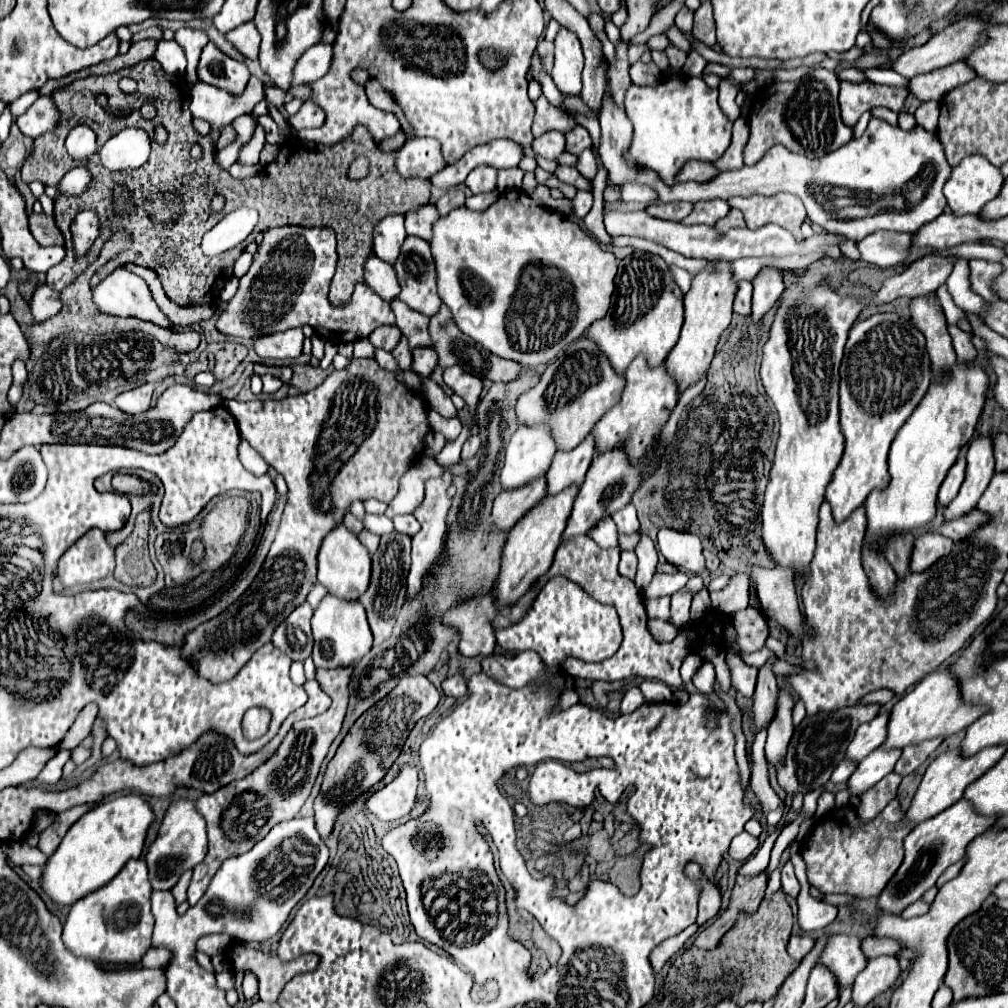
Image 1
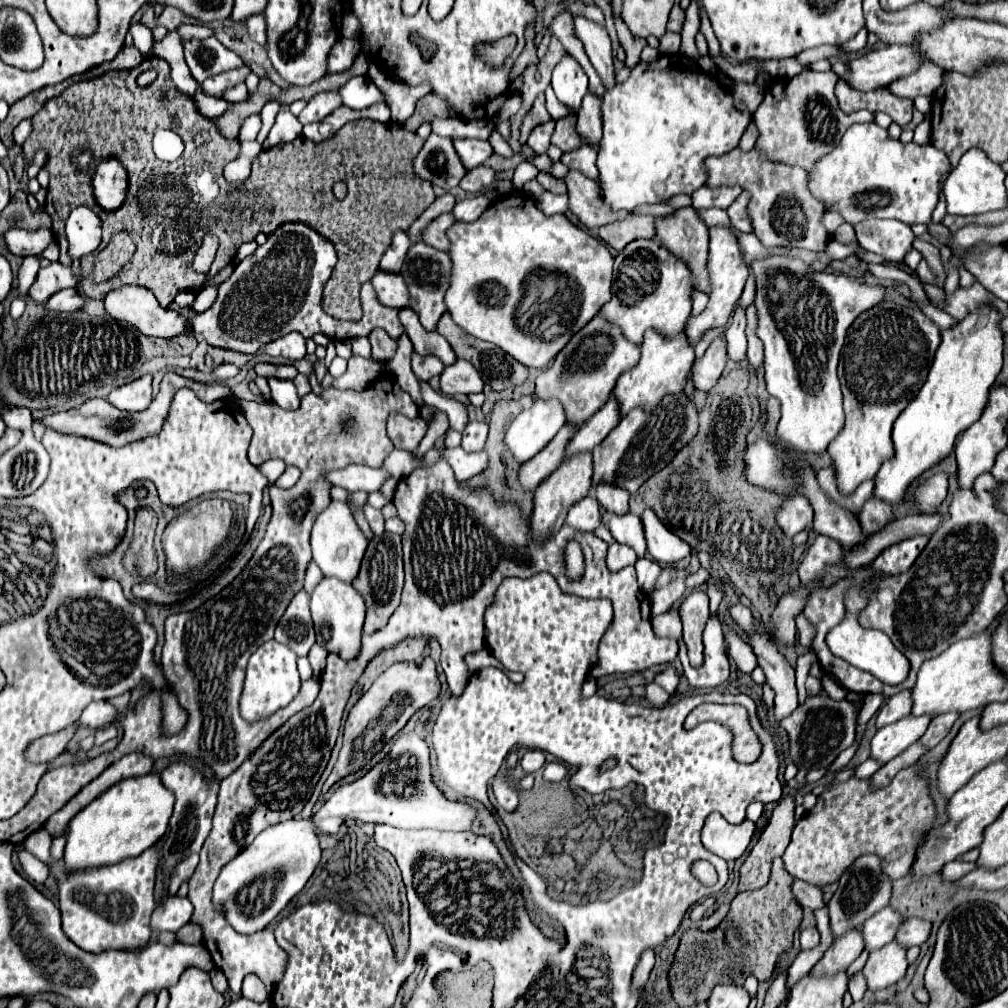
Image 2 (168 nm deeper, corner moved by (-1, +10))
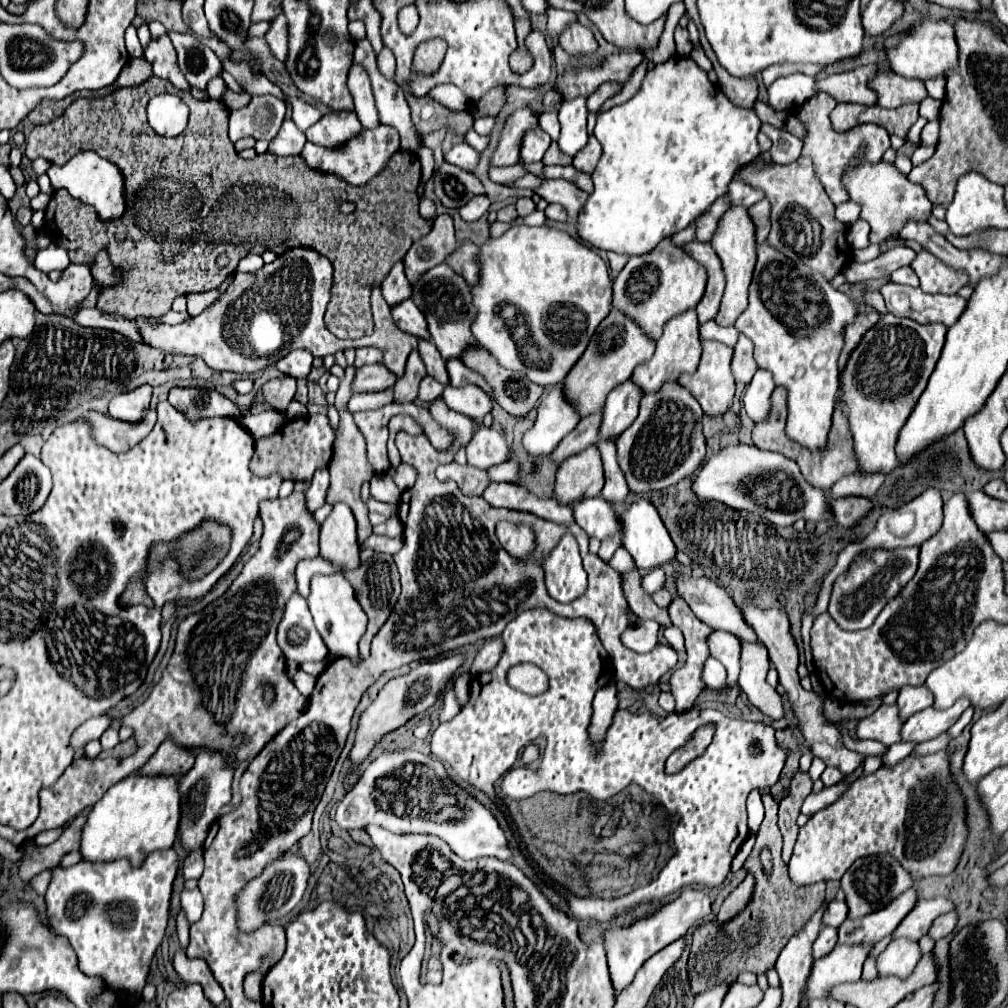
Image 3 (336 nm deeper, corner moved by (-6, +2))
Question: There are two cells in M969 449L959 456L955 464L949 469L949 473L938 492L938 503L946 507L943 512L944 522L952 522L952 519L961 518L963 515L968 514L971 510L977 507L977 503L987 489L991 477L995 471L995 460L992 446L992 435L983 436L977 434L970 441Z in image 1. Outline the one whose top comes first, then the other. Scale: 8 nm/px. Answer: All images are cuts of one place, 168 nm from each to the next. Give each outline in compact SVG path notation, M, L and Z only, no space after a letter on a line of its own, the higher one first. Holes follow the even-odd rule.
M977 434L968 446L965 479L956 498L947 505L943 512L945 523L952 522L952 519L961 518L975 509L994 475L996 463L992 435Z
M963 452L959 459L956 460L955 464L949 469L949 473L941 486L939 487L938 492L938 503L941 506L947 507L948 504L956 498L959 489L963 485L967 469L967 457L966 453Z

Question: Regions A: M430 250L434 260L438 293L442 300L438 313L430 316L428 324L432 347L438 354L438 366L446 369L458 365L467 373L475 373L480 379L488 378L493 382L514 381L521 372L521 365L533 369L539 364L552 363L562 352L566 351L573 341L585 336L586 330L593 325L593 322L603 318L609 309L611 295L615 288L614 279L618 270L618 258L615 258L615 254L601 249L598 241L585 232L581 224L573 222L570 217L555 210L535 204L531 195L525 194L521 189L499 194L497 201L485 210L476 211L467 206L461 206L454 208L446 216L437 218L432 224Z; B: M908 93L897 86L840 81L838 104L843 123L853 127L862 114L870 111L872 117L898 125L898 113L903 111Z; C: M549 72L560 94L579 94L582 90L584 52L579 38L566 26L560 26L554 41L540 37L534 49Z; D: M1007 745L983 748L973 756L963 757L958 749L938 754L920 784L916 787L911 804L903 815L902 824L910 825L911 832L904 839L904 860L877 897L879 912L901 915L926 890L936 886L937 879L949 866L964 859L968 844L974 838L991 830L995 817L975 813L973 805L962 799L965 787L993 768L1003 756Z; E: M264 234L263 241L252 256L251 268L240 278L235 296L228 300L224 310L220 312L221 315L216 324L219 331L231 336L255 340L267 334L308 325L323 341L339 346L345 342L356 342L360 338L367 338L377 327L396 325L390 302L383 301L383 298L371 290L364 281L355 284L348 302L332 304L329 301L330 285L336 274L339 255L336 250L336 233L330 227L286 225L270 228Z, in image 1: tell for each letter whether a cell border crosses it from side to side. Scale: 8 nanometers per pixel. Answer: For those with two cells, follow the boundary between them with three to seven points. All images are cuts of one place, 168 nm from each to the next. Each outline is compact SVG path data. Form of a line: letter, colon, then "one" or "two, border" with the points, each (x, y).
A: two, border (442, 303), (450, 311), (454, 323), (482, 348), (495, 355), (513, 359), (520, 365)
B: two, border (870, 111), (876, 106), (884, 106), (897, 113)
C: two, border (554, 41), (554, 64), (550, 73)
D: two, border (961, 799), (936, 814), (912, 827)
E: one

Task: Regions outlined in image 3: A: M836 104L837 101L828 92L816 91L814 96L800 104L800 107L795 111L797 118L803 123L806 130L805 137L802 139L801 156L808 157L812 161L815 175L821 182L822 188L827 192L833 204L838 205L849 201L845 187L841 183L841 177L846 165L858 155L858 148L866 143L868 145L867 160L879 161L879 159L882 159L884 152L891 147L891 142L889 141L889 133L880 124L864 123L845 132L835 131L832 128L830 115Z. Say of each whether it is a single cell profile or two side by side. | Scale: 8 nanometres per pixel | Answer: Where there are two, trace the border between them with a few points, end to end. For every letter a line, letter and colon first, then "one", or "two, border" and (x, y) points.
A: one

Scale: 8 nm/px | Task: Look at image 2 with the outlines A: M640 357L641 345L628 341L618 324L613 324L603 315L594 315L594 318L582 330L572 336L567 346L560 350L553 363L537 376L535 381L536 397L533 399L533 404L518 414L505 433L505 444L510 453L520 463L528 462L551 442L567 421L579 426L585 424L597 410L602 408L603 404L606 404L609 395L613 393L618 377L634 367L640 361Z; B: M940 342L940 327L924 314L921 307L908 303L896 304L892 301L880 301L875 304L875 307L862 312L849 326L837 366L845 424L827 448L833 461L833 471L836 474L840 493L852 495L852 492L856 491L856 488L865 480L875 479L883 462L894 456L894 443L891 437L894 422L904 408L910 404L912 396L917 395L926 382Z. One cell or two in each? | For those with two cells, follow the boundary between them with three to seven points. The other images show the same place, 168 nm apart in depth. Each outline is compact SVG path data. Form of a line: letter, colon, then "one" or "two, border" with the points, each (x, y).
A: two, border (536, 397), (555, 397), (563, 407), (567, 420)
B: one

